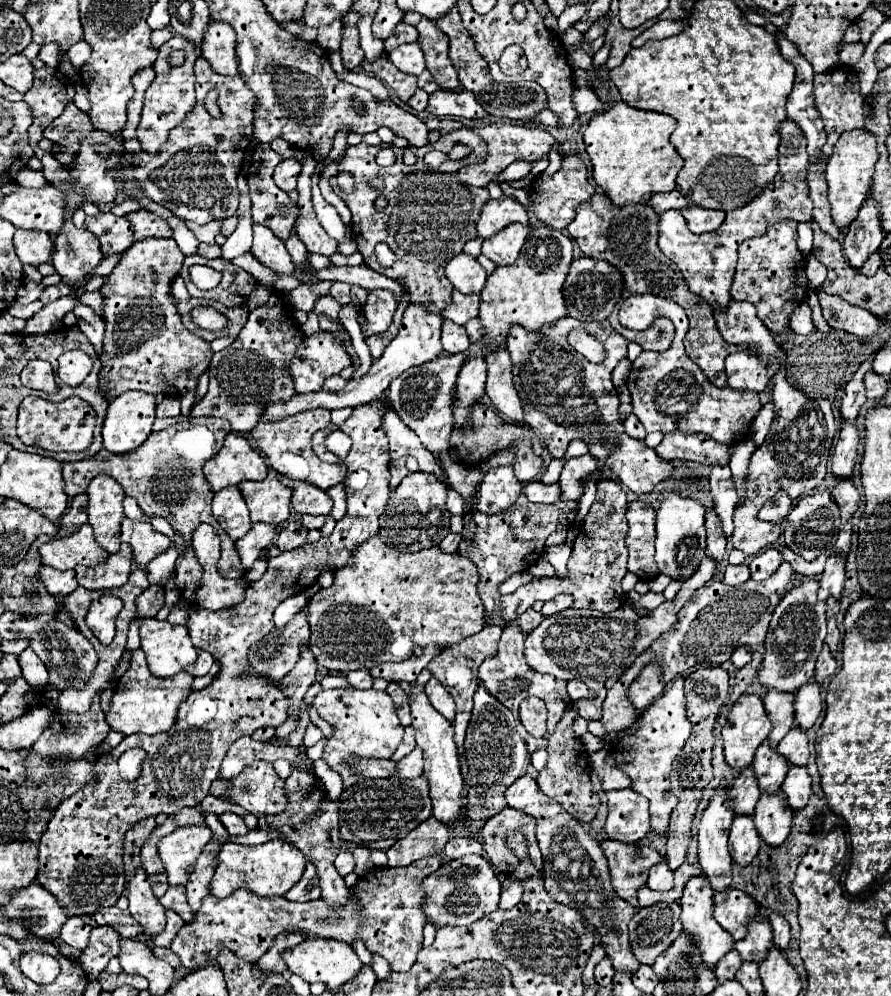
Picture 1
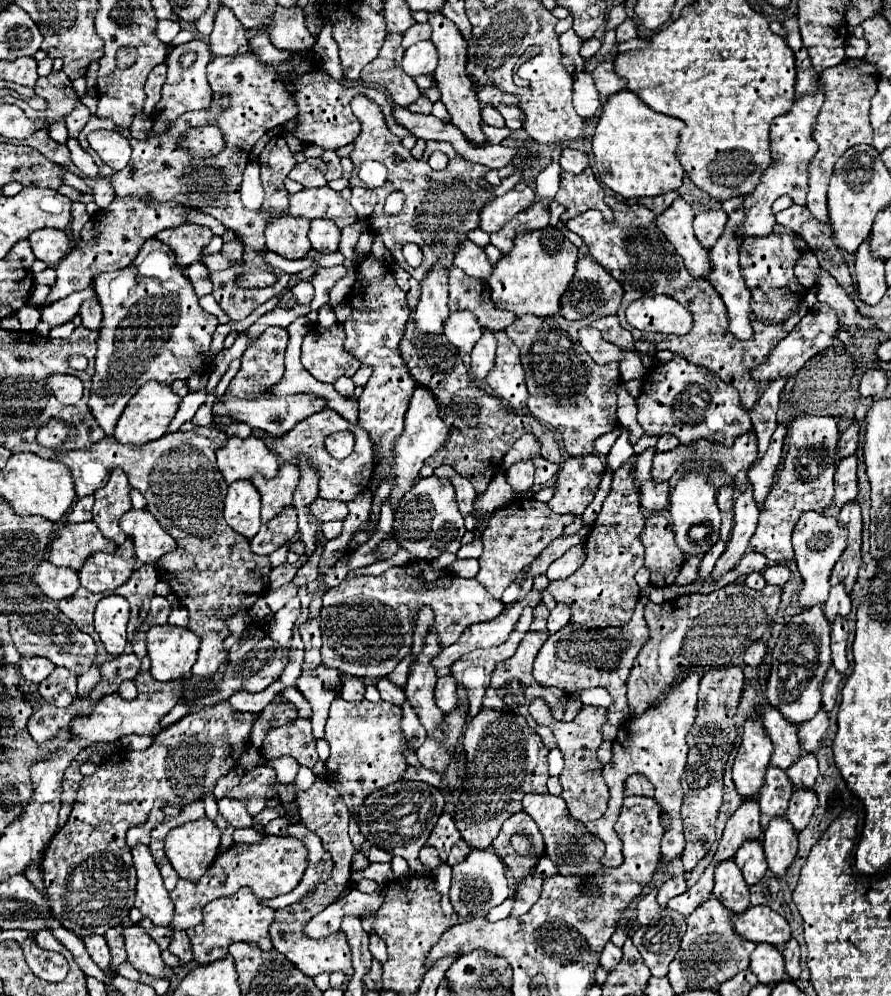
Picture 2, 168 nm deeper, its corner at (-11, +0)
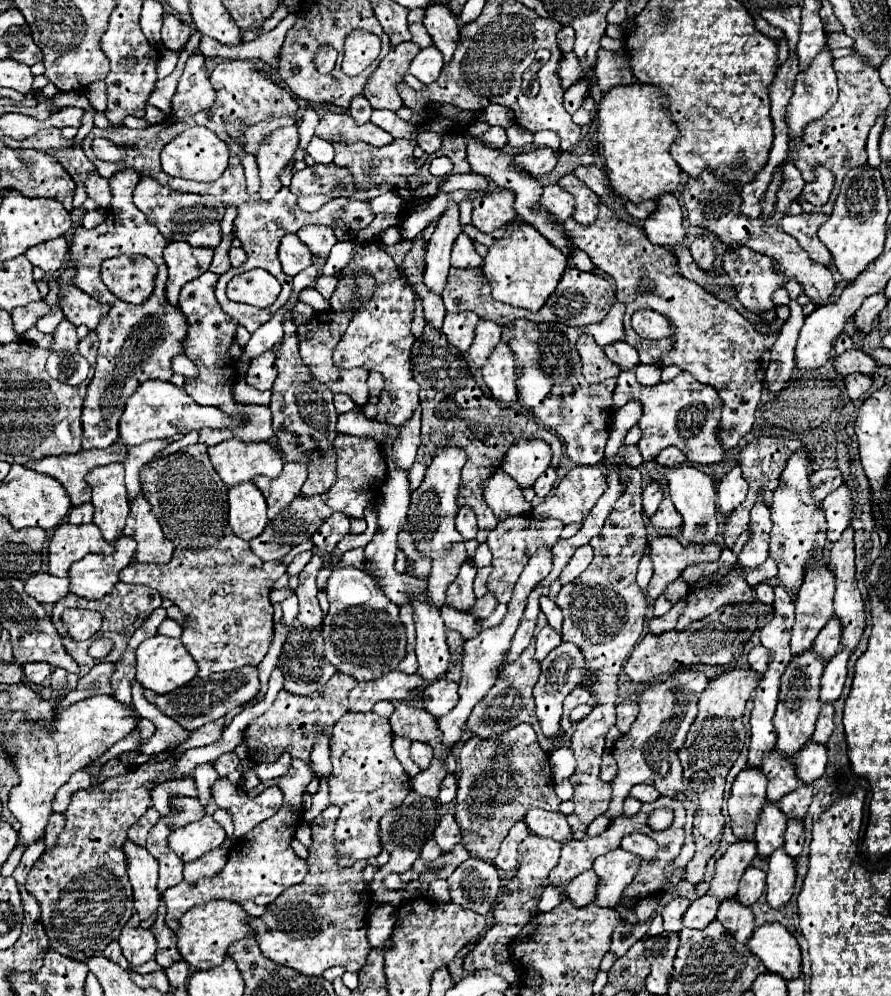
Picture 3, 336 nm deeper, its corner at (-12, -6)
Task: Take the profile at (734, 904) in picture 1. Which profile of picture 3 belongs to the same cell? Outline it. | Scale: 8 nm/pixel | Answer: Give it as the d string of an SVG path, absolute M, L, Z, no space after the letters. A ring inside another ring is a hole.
M764 924L756 928L748 940L748 948L770 972L782 976L784 980L794 980L802 974L798 940L780 924Z

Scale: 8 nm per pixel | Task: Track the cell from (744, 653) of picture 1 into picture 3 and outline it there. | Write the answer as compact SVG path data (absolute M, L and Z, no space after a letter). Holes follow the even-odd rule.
M754 646L748 654L750 668L760 672L760 674L764 674L764 668L768 668L768 660L770 660L770 656L768 656L768 650L764 646Z

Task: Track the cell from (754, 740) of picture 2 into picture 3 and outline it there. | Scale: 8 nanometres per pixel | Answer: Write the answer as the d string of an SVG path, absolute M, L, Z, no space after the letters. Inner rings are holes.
M746 768L732 784L728 812L736 840L754 840L758 816L766 804L766 778L758 768Z

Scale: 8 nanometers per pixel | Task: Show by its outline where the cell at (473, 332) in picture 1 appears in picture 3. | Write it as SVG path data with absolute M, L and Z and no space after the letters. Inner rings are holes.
M496 344L494 352L488 356L482 368L482 376L494 400L516 402L516 366L508 344Z

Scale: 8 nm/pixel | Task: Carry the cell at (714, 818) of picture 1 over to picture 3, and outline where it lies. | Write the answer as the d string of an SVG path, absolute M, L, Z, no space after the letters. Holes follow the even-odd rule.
M730 898L730 900L724 900L720 904L720 910L718 910L718 922L726 928L726 932L730 936L734 936L738 942L746 944L748 936L752 936L754 932L754 916L752 916L752 910L738 904L736 898Z

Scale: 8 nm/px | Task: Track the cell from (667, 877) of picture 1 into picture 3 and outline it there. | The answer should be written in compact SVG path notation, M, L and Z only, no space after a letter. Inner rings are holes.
M674 898L672 902L668 902L662 908L662 918L664 918L664 930L666 932L680 932L684 928L682 918L684 918L684 912L688 910L688 906L690 906L688 900Z

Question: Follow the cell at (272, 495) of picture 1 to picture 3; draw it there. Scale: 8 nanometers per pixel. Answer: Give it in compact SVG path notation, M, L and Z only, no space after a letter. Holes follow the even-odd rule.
M286 462L278 478L266 478L266 476L252 478L252 482L262 490L268 502L268 518L274 518L300 494L304 480L306 480L306 468L300 462Z

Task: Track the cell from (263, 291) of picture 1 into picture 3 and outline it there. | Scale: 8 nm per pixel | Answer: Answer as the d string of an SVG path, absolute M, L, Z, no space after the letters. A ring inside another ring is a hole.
M298 302L296 304L296 308L294 308L296 312L294 312L294 322L300 326L300 324L304 324L304 322L310 322L312 320L312 316L314 316L314 308L310 306L310 304L304 304L304 302Z

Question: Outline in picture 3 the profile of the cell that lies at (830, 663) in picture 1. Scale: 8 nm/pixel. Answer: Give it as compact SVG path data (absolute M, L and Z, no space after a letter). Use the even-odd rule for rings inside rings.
M824 704L820 718L816 722L816 730L812 736L814 744L826 744L830 734L832 734L832 716L834 716L834 706L832 704Z

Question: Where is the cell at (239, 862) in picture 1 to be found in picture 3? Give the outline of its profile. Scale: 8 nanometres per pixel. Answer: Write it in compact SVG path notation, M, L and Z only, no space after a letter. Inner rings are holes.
M294 758L294 762L290 764L290 770L288 770L284 776L274 778L274 780L268 780L268 782L260 782L254 790L248 792L248 796L258 796L258 794L264 792L268 786L278 786L278 788L284 792L284 804L282 804L282 808L278 810L278 816L272 816L272 818L264 820L264 822L262 822L260 826L256 826L252 832L248 832L246 836L242 836L242 838L246 838L246 840L240 840L240 842L236 842L236 844L232 846L232 850L228 852L228 862L226 862L226 866L224 866L214 878L202 878L202 880L198 880L196 884L180 882L180 884L168 888L168 890L162 894L162 900L166 902L166 908L168 908L168 912L166 912L166 924L168 924L168 928L176 930L176 928L178 928L178 920L180 920L182 914L188 912L192 906L206 904L206 902L210 902L210 900L230 900L230 902L252 900L252 902L256 902L256 904L266 906L266 904L270 904L278 894L282 894L286 888L290 888L290 886L294 886L294 884L300 884L300 880L304 880L304 876L306 876L306 872L308 872L308 870L306 870L306 860L302 860L302 858L298 858L298 856L294 854L290 842L292 842L294 832L296 832L296 828L298 828L298 824L300 824L300 816L304 814L302 794L304 794L304 790L306 790L308 784L310 784L312 778L314 778L314 774L312 774L312 770L308 768L308 764L306 764L304 760L296 760L296 758Z

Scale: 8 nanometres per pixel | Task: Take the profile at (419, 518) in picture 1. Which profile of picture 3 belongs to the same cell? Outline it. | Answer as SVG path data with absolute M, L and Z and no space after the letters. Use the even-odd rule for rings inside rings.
M442 446L436 450L430 466L426 468L422 484L412 492L408 510L408 530L414 536L416 548L432 556L432 574L428 578L428 598L440 608L446 604L446 590L458 576L458 568L466 560L466 548L454 520L458 512L456 494L460 486L460 470L466 464L466 452L458 446Z

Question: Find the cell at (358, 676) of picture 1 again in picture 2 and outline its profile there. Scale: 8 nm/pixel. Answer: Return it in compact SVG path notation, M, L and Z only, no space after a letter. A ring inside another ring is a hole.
M379 678L379 680L377 680L377 690L381 692L381 698L383 698L383 700L393 702L393 704L397 704L397 706L403 704L403 698L405 698L403 690L401 690L399 686L391 684L387 678Z

